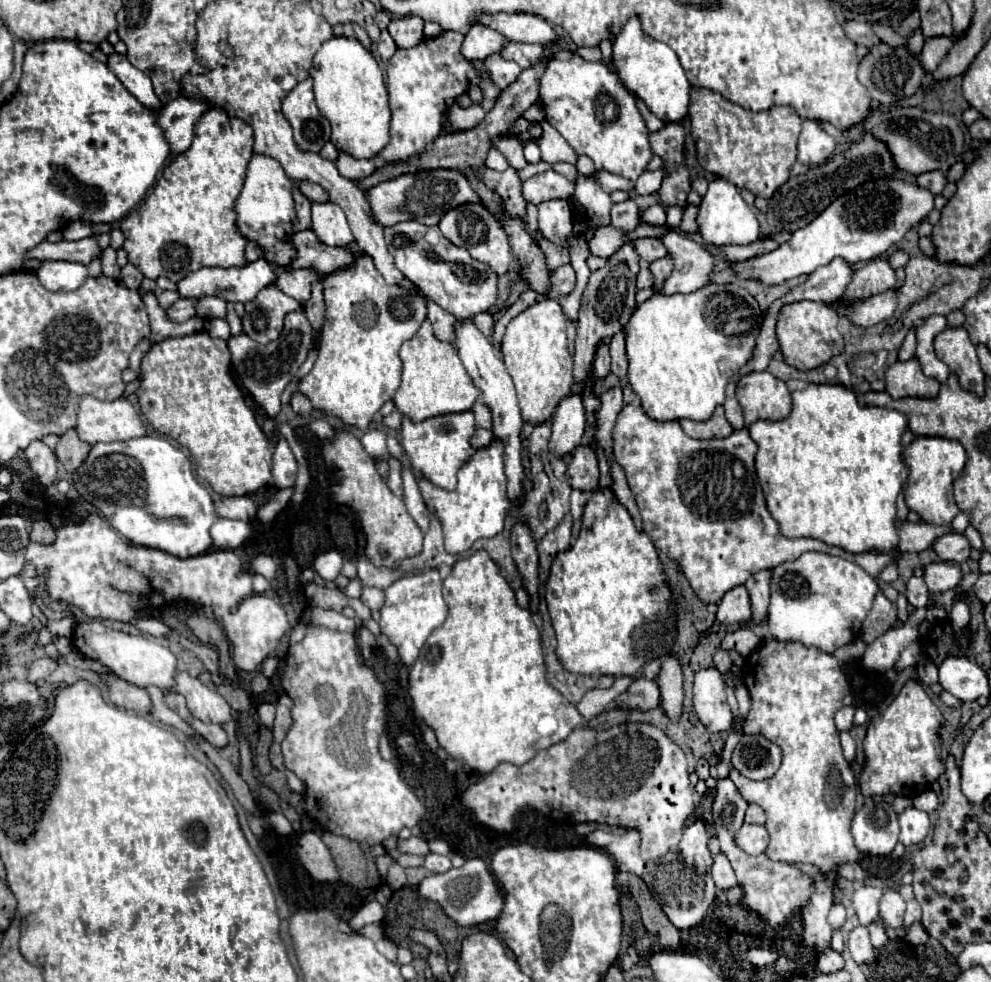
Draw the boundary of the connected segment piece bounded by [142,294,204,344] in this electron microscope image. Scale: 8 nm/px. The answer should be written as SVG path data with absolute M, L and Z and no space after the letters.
M142 294L142 300L144 300L144 306L146 306L146 312L150 316L150 326L152 326L152 334L150 334L150 342L162 342L164 338L170 338L170 336L188 336L196 330L202 330L204 328L204 320L202 318L192 318L192 320L186 320L186 322L172 322L168 316L166 316L166 310L158 304L156 296L154 294Z

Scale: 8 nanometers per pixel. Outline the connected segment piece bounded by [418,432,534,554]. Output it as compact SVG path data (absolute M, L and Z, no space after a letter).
M522 432L522 464L526 464L526 480L522 482L522 496L518 496L518 500L510 500L510 496L506 496L504 448L506 446L502 444L502 440L494 438L494 442L490 446L476 450L476 454L470 456L470 460L466 460L466 464L462 464L462 468L458 468L458 486L452 492L430 484L430 480L426 480L424 476L418 480L418 486L420 486L420 492L424 496L428 510L442 524L444 546L450 554L466 552L478 538L494 538L496 534L500 534L504 528L506 516L516 506L520 506L524 502L528 490L534 488L534 482L530 478L530 452L526 452L526 448L530 448L530 444L526 444L526 434Z

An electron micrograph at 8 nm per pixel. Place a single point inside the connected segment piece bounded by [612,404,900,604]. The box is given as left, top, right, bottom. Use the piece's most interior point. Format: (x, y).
(715, 555)

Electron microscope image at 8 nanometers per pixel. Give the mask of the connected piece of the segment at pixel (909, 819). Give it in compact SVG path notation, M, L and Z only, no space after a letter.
M910 806L902 814L898 814L898 822L900 822L900 842L904 846L920 844L928 836L930 818L926 812L916 810L914 806Z

